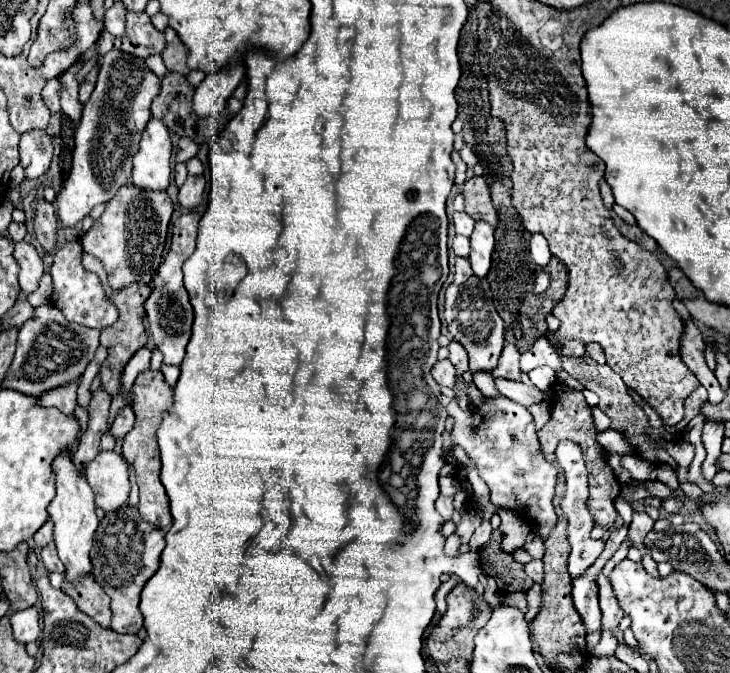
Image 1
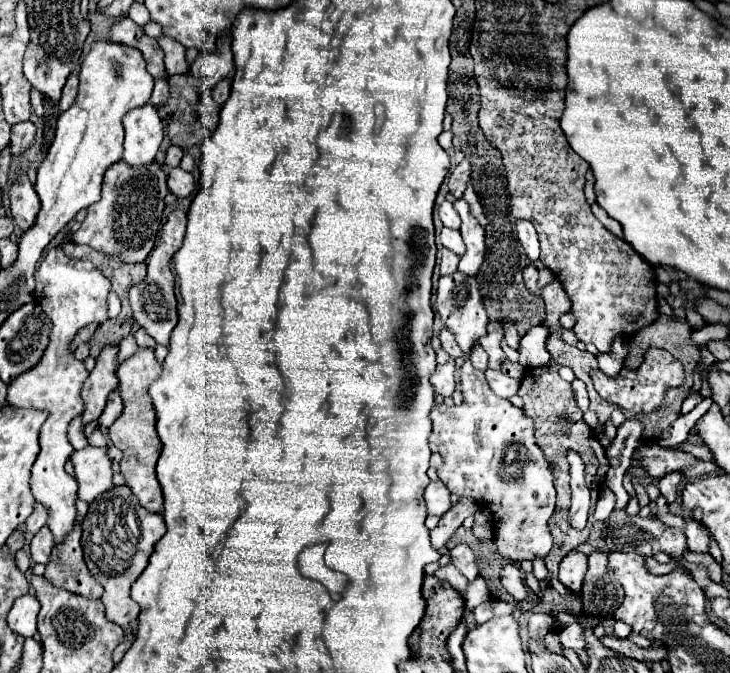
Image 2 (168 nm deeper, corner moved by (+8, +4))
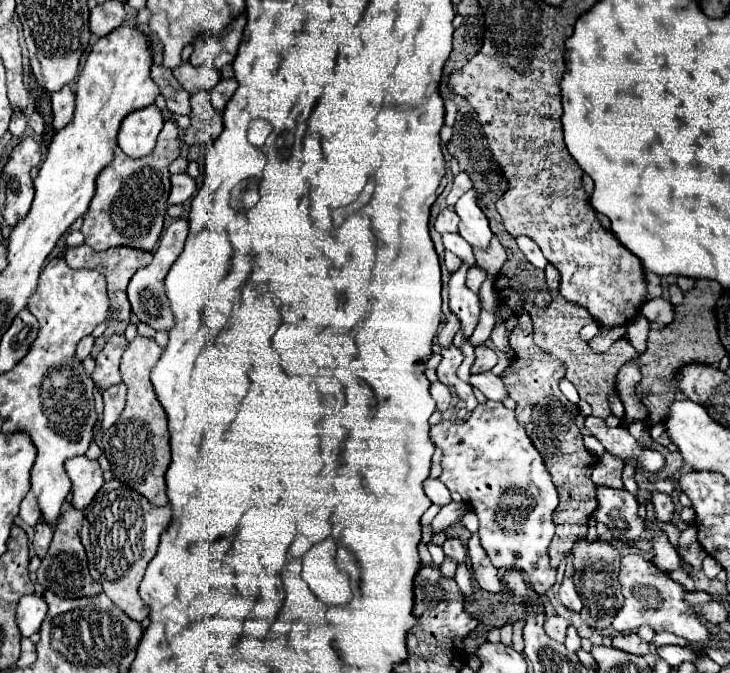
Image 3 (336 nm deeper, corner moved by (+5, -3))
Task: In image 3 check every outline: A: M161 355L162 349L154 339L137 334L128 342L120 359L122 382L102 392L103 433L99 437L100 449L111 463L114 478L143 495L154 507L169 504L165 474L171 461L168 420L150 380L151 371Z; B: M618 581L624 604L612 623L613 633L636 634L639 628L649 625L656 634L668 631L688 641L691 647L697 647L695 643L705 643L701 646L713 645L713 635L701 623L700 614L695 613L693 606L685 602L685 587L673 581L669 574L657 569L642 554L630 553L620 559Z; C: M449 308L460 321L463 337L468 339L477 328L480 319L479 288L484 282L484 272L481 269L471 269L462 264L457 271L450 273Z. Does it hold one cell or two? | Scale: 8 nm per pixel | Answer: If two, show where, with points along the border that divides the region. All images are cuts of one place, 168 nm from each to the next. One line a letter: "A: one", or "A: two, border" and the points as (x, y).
A: two, border (122, 381), (126, 387), (125, 404), (116, 423), (102, 431)
B: one
C: two, border (470, 268), (465, 274), (465, 283), (477, 293)

